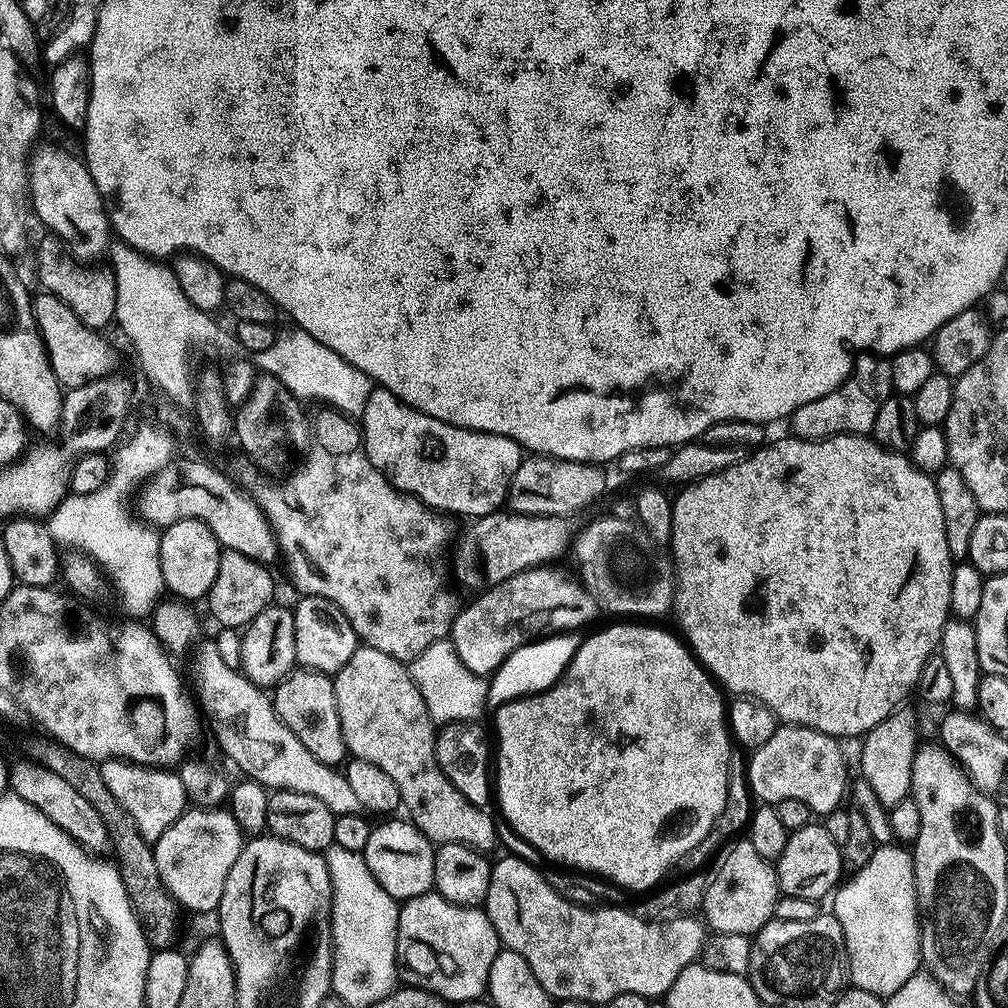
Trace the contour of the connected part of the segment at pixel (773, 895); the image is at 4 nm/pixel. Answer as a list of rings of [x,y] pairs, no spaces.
[[[736,838],[716,853],[711,868],[713,873],[702,909],[703,923],[712,932],[755,937],[760,928],[777,915],[776,899],[782,896],[773,861],[762,858],[748,839]]]

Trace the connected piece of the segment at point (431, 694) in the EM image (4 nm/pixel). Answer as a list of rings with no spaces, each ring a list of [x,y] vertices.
[[[445,638],[434,642],[434,646],[426,646],[426,650],[422,650],[422,654],[418,654],[418,658],[414,658],[408,664],[408,673],[414,686],[418,686],[418,694],[422,694],[422,702],[426,702],[426,710],[430,714],[433,725],[476,722],[481,719],[480,715],[488,708],[489,681],[483,676],[474,674],[474,670],[470,670],[466,662],[458,658],[458,650],[454,650],[451,639]]]

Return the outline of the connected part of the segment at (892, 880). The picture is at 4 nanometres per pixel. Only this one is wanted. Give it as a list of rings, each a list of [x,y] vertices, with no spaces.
[[[899,843],[882,844],[874,849],[869,862],[851,877],[852,881],[841,883],[831,897],[831,915],[842,926],[844,945],[848,951],[848,978],[851,987],[870,990],[870,994],[881,998],[893,996],[902,990],[909,978],[921,967],[920,917],[916,906],[916,883],[912,853]]]

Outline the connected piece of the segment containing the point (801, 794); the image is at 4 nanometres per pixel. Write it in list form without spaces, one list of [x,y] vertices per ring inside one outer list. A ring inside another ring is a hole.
[[[784,724],[777,727],[774,734],[770,734],[770,742],[751,753],[746,764],[748,787],[757,801],[768,806],[775,806],[778,802],[786,802],[786,798],[795,798],[797,802],[806,802],[808,809],[817,817],[823,818],[830,812],[835,812],[846,800],[846,793],[850,788],[850,775],[844,765],[844,752],[840,749],[841,741],[835,736],[827,736],[813,728],[803,728],[797,724]]]

